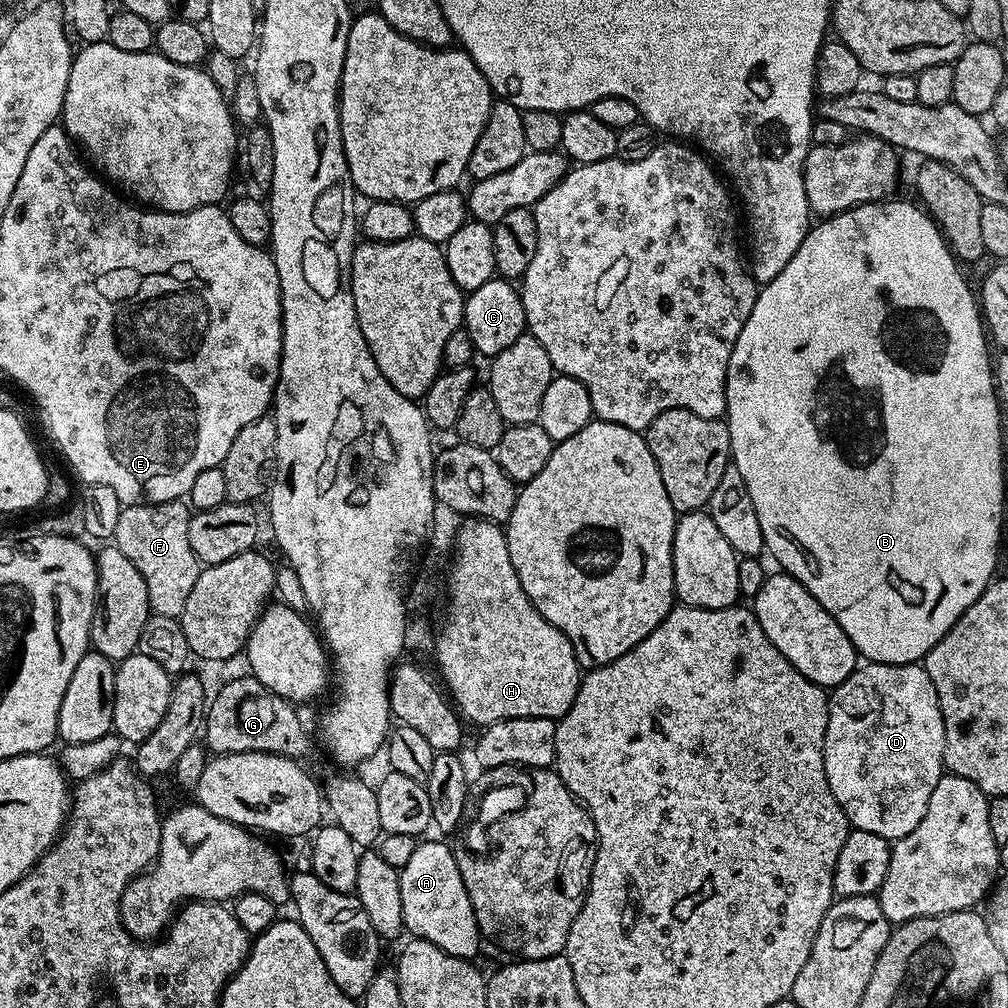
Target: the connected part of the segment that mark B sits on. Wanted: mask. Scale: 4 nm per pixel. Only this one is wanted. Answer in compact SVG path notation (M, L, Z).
M889 198L889 199L887 199L887 200L885 200L885 201L883 201L883 202L877 202L877 203L874 203L874 204L858 204L858 205L856 205L856 207L854 207L854 208L847 208L847 209L846 209L846 210L845 210L845 211L844 211L844 212L839 212L839 214L837 214L837 216L830 216L830 217L827 217L827 218L824 218L824 219L821 219L821 220L820 220L820 221L819 221L819 223L820 223L820 225L818 225L818 226L817 226L817 228L816 228L816 225L815 225L815 226L812 226L812 227L809 227L809 229L808 229L808 232L807 232L807 234L806 234L806 235L804 235L804 241L803 241L803 242L802 242L802 246L798 246L798 250L797 250L797 251L796 251L796 253L795 253L795 254L794 254L794 258L790 258L790 262L786 262L786 270L782 270L782 274L778 274L778 278L774 278L774 279L773 279L773 280L771 280L771 282L770 282L770 283L769 283L769 284L765 284L765 285L763 285L763 287L761 287L761 288L760 288L760 289L759 289L759 292L758 292L758 295L757 295L757 298L756 298L756 301L755 301L755 302L754 302L754 310L750 310L750 318L746 318L746 326L742 326L742 334L738 334L738 342L734 342L734 350L733 350L733 351L732 351L732 353L731 353L731 354L730 354L730 366L729 366L729 367L728 367L728 377L727 377L727 378L726 378L726 402L727 402L727 403L728 403L728 410L727 410L727 413L726 413L726 423L727 423L727 425L728 425L728 433L729 433L729 434L730 434L730 446L731 446L731 447L732 447L732 459L731 459L731 463L732 463L732 464L733 464L733 465L734 465L734 466L735 466L735 467L736 467L736 469L737 469L737 470L738 470L738 474L742 474L742 482L746 482L746 490L750 490L750 502L754 502L754 514L758 514L758 526L762 526L762 538L763 538L763 539L764 539L764 546L765 546L765 549L766 549L766 552L767 552L767 555L769 555L769 554L770 554L770 555L772 555L772 556L773 556L773 558L774 558L774 559L776 559L776 560L777 560L777 562L778 562L778 563L780 563L780 564L777 564L777 565L779 565L779 567L780 567L780 568L781 568L781 569L783 569L783 571L785 571L785 572L787 572L787 573L788 573L788 575L790 575L790 576L792 576L792 577L793 577L793 578L795 578L795 580L797 580L797 581L798 581L798 582L802 582L802 586L806 586L806 590L810 590L810 594L814 594L814 598L818 598L818 602L822 602L822 606L823 606L823 607L824 607L824 609L825 609L825 610L826 610L826 611L827 611L827 612L828 612L828 613L829 613L829 614L830 614L830 618L834 618L834 622L838 622L838 626L842 626L842 630L846 630L846 638L850 638L850 642L851 642L851 643L852 643L852 644L853 644L853 645L854 645L854 647L856 647L856 650L857 650L857 653L859 653L859 655L860 655L860 656L861 656L861 657L863 657L863 659L864 659L864 660L865 660L865 661L868 661L868 662L871 662L871 663L873 663L873 664L915 664L915 663L917 663L917 662L920 662L920 661L923 661L923 659L924 659L924 656L925 656L925 654L927 654L927 652L928 652L928 651L929 651L929 650L931 650L931 648L932 648L932 647L933 647L933 646L934 646L934 645L935 645L935 644L936 644L936 643L938 643L938 641L940 641L940 639L941 639L941 638L942 638L942 637L943 637L943 636L944 636L944 635L945 635L945 634L947 634L947 632L949 632L949 630L951 630L951 628L952 628L952 627L953 627L953 626L955 626L955 624L956 624L956 623L957 623L957 622L958 622L958 618L962 618L962 614L963 614L963 613L964 613L964 611L966 611L966 610L967 610L967 608L969 608L969 606L970 606L970 605L971 605L971 604L973 604L973 602L974 602L974 601L975 601L975 600L976 600L976 599L977 599L977 598L978 598L978 597L980 597L980 596L981 596L981 595L982 595L982 594L983 594L983 592L985 592L985 591L986 591L986 590L987 590L987 589L988 589L988 585L989 585L989 584L991 584L991 583L992 583L992 581L993 581L993 579L994 579L994 577L995 577L995 576L996 576L996 575L997 575L997 572L996 572L996 551L998 551L998 550L999 550L999 548L1000 548L1000 519L1002 519L1002 518L1003 518L1003 516L1004 516L1004 452L1003 452L1003 450L1002 450L1002 449L1000 449L1000 415L1002 415L1002 409L1001 409L1001 407L1000 407L1000 405L999 405L999 404L997 404L997 403L996 403L996 387L995 387L995 386L993 386L993 385L992 385L992 360L991 360L991 359L990 359L990 355L989 355L989 356L988 356L988 348L989 348L989 349L990 349L990 344L989 344L989 341L988 341L988 340L987 340L987 339L986 339L986 325L985 325L985 323L984 323L984 321L983 321L983 319L982 319L982 308L981 308L981 305L980 305L980 304L979 304L979 303L978 303L978 300L977 300L977 297L976 297L976 296L975 296L975 295L974 295L974 292L971 292L971 290L970 290L970 289L968 289L968 284L967 284L967 282L966 282L966 281L964 281L964 276L963 276L963 274L962 274L962 273L960 273L960 268L961 268L961 265L960 265L960 264L959 264L959 263L958 263L958 261L957 261L957 259L956 259L956 257L955 257L955 256L953 256L953 255L952 255L952 249L951 249L951 248L949 248L949 247L948 247L948 245L947 245L947 243L946 243L946 241L945 241L945 239L944 239L944 237L943 237L943 235L942 235L942 233L941 233L941 231L940 231L940 229L939 229L939 228L937 228L937 227L936 227L936 221L935 221L935 220L933 220L933 219L932 219L932 217L931 217L931 216L929 216L929 215L928 215L928 213L927 213L927 211L925 211L925 209L924 209L924 208L923 208L923 207L920 207L920 206L917 206L917 205L916 205L916 204L915 204L915 203L913 203L913 204L914 204L914 205L912 205L912 204L907 204L907 202L906 202L906 201L904 201L904 200L896 200L896 199L897 199L897 198Z

